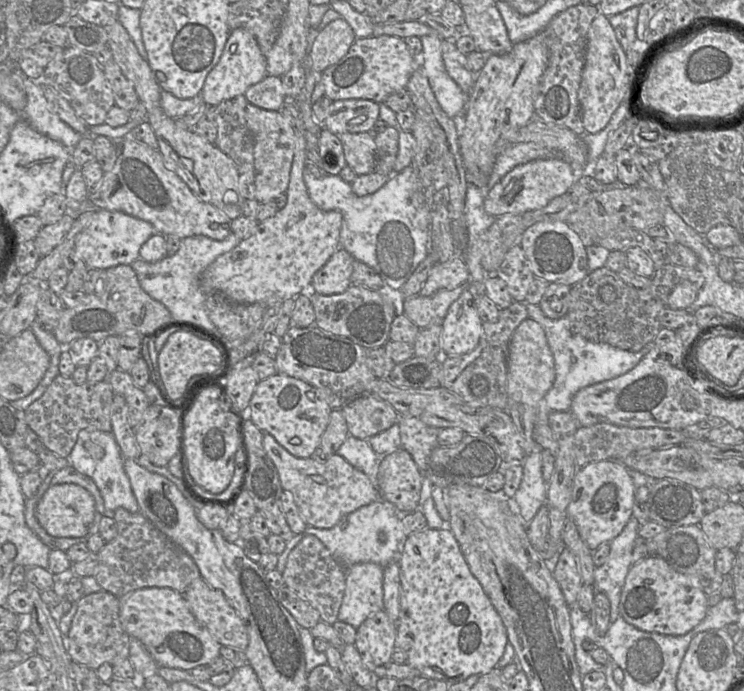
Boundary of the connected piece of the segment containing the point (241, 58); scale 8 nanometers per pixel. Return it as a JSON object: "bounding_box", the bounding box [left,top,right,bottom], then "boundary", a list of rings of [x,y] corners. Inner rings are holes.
{"bounding_box":[200,28,267,106],"boundary":[[[236,28],[230,30],[223,53],[208,73],[200,94],[208,106],[216,106],[238,95],[244,95],[249,87],[260,82],[267,74],[266,58],[254,36],[243,28]]]}

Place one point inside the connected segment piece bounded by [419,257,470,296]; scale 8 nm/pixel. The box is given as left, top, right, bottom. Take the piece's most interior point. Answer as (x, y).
(446, 276)

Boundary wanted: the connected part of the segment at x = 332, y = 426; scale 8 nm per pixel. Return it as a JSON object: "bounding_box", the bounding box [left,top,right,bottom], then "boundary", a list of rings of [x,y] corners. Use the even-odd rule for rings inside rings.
{"bounding_box":[311,409,349,460],"boundary":[[[333,409],[320,443],[311,457],[316,460],[324,460],[337,454],[338,449],[348,436],[349,431],[342,410]]]}

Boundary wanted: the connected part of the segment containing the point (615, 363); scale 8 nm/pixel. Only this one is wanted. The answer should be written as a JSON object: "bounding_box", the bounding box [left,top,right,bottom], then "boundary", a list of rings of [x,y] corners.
{"bounding_box":[526,303,650,424],"boundary":[[[527,303],[526,308],[529,318],[544,329],[555,363],[555,380],[537,409],[536,424],[548,424],[548,416],[553,411],[571,411],[573,396],[579,390],[625,374],[650,350],[650,346],[645,346],[639,351],[628,351],[606,343],[590,341],[572,331],[567,317],[551,319],[534,304]]]}

